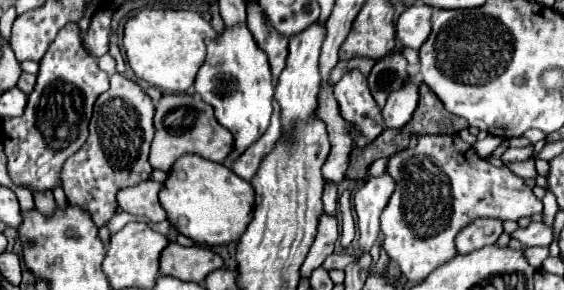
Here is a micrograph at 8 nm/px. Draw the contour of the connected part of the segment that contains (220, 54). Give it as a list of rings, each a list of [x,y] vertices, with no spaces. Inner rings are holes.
[[[246,24],[224,26],[224,32],[208,40],[208,54],[198,70],[194,88],[206,104],[214,106],[216,120],[234,134],[234,154],[242,154],[268,128],[272,116],[274,84],[266,52],[256,44]]]

